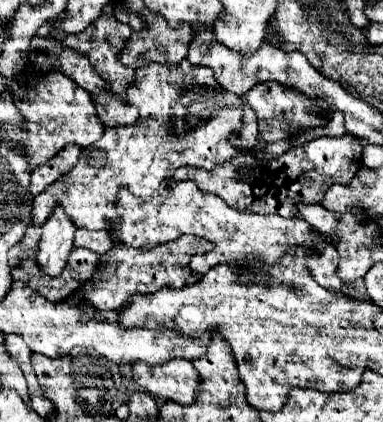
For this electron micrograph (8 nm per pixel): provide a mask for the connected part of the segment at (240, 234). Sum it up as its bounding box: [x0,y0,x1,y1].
[111,178,345,292]

